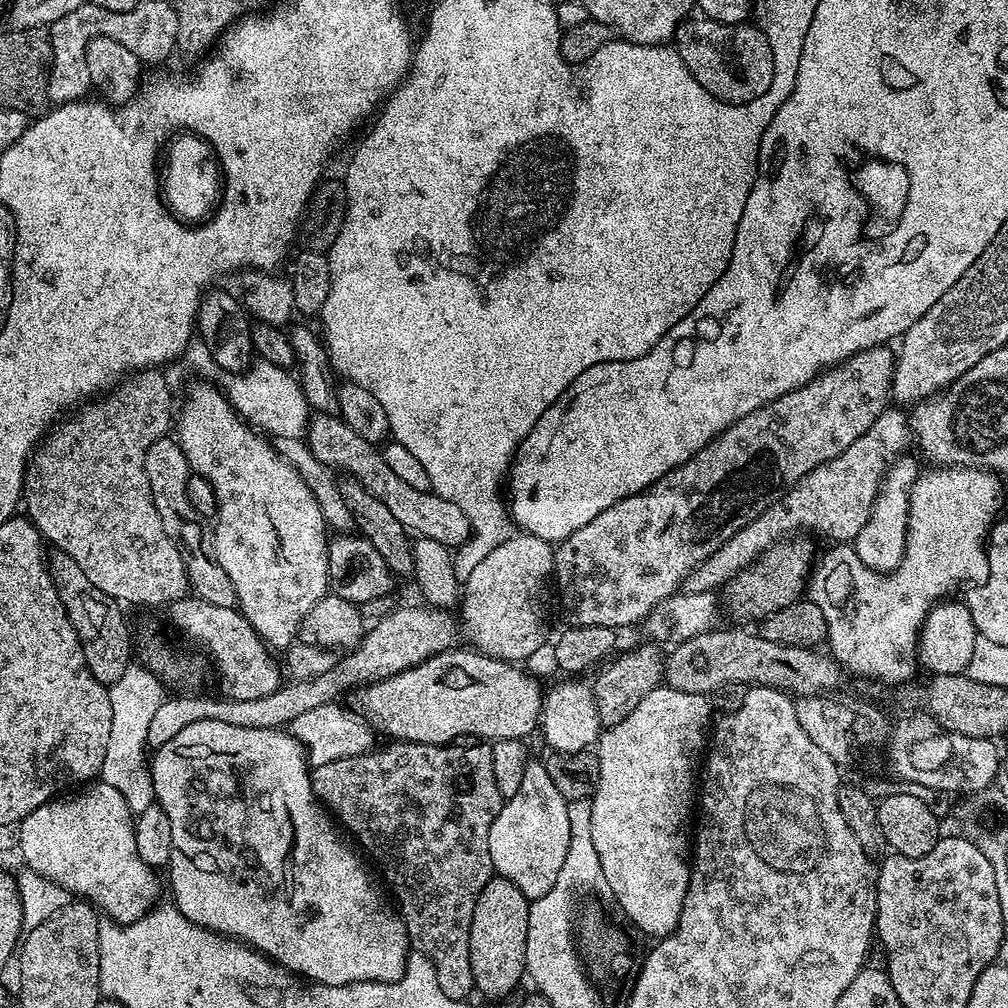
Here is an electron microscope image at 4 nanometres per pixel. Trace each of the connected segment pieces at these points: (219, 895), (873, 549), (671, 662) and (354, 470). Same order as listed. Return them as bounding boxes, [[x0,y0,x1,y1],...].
[[150,721,410,986],[854,459,918,574],[663,627,842,697],[306,414,470,550]]

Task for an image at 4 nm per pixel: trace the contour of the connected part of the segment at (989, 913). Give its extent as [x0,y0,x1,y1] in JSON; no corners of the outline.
[874,835,1006,952]

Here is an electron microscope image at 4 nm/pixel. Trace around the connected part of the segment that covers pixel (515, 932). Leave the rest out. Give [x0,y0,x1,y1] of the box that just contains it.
[470,875,529,1000]

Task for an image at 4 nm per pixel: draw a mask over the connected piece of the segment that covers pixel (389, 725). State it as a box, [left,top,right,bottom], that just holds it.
[359,647,544,744]

